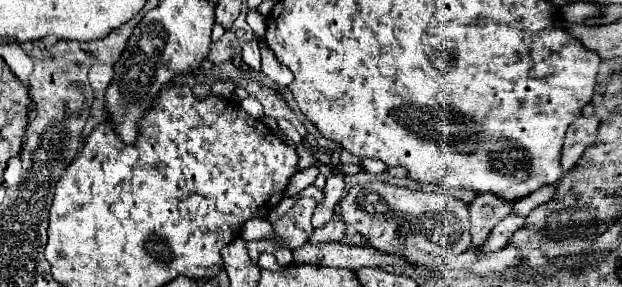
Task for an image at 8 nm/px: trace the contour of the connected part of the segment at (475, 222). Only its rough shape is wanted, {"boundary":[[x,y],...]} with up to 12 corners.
{"boundary":[[492,194],[470,204],[472,248],[512,214],[512,204]]}

